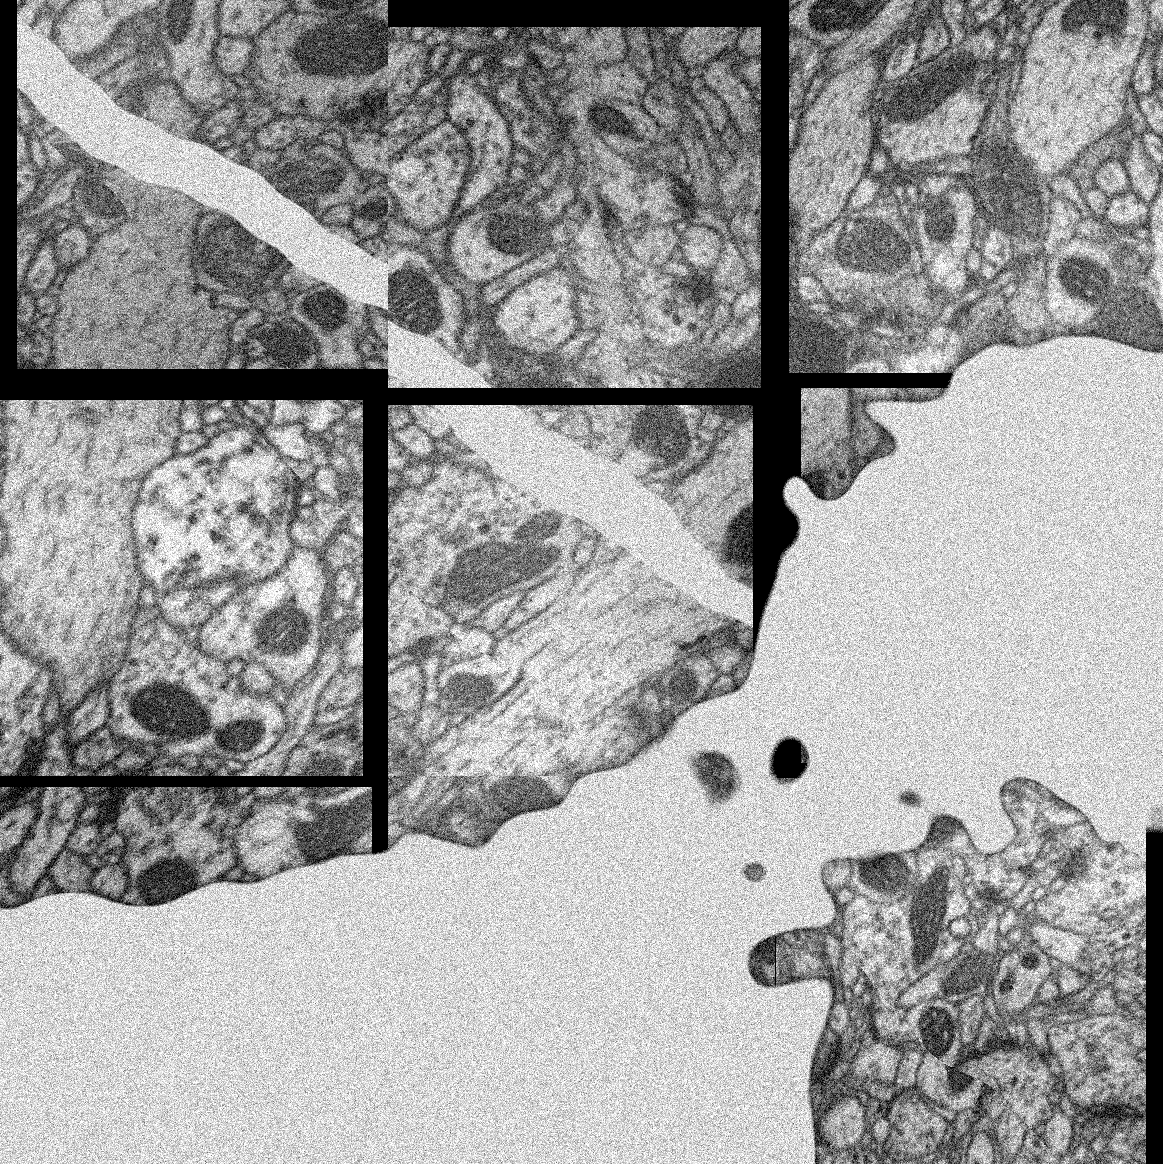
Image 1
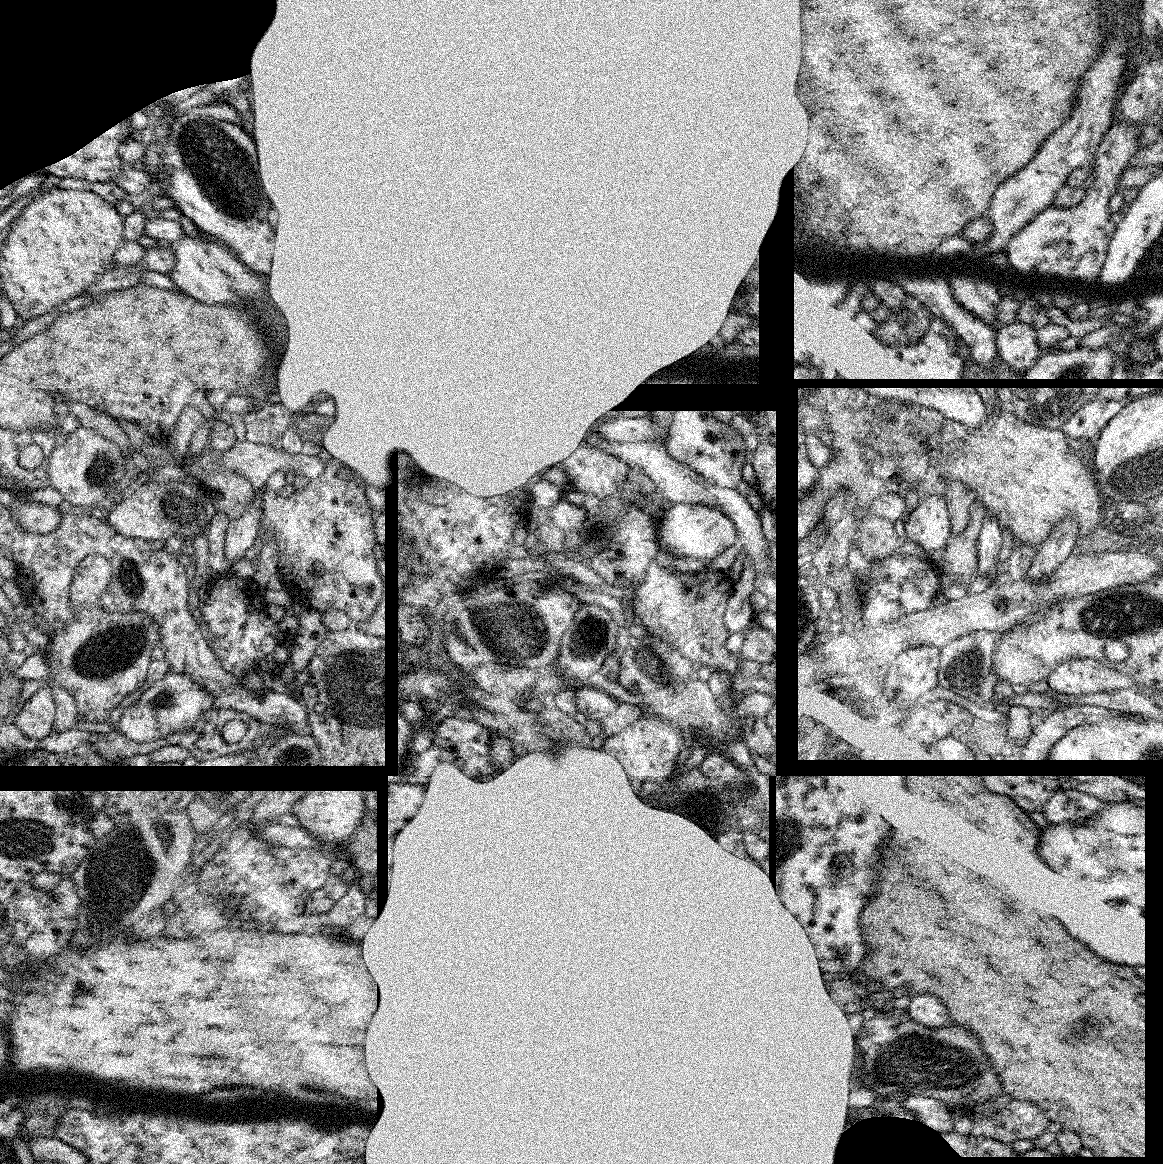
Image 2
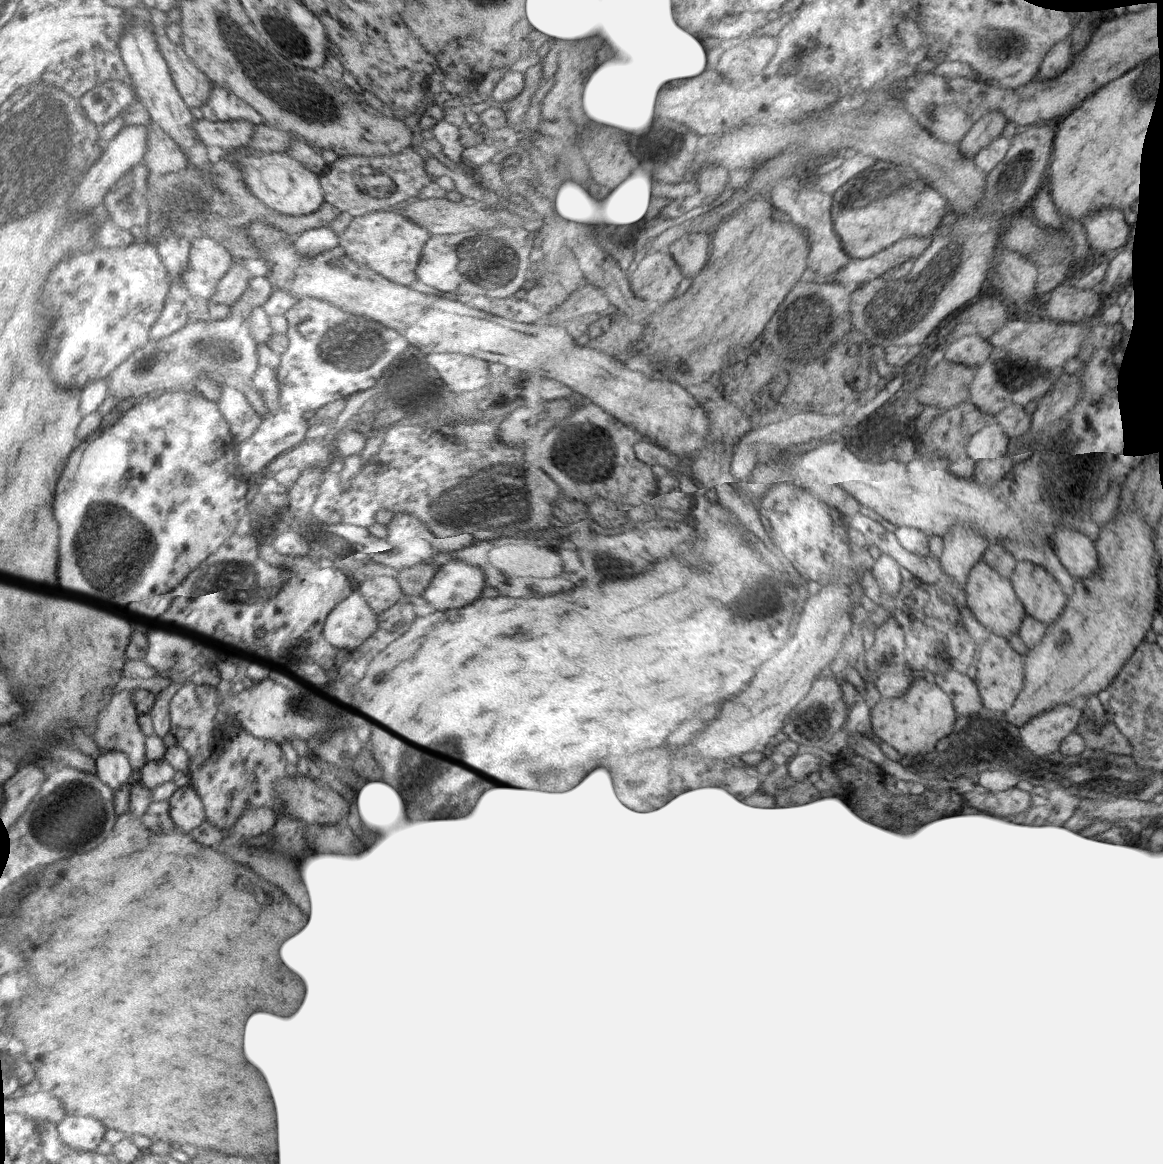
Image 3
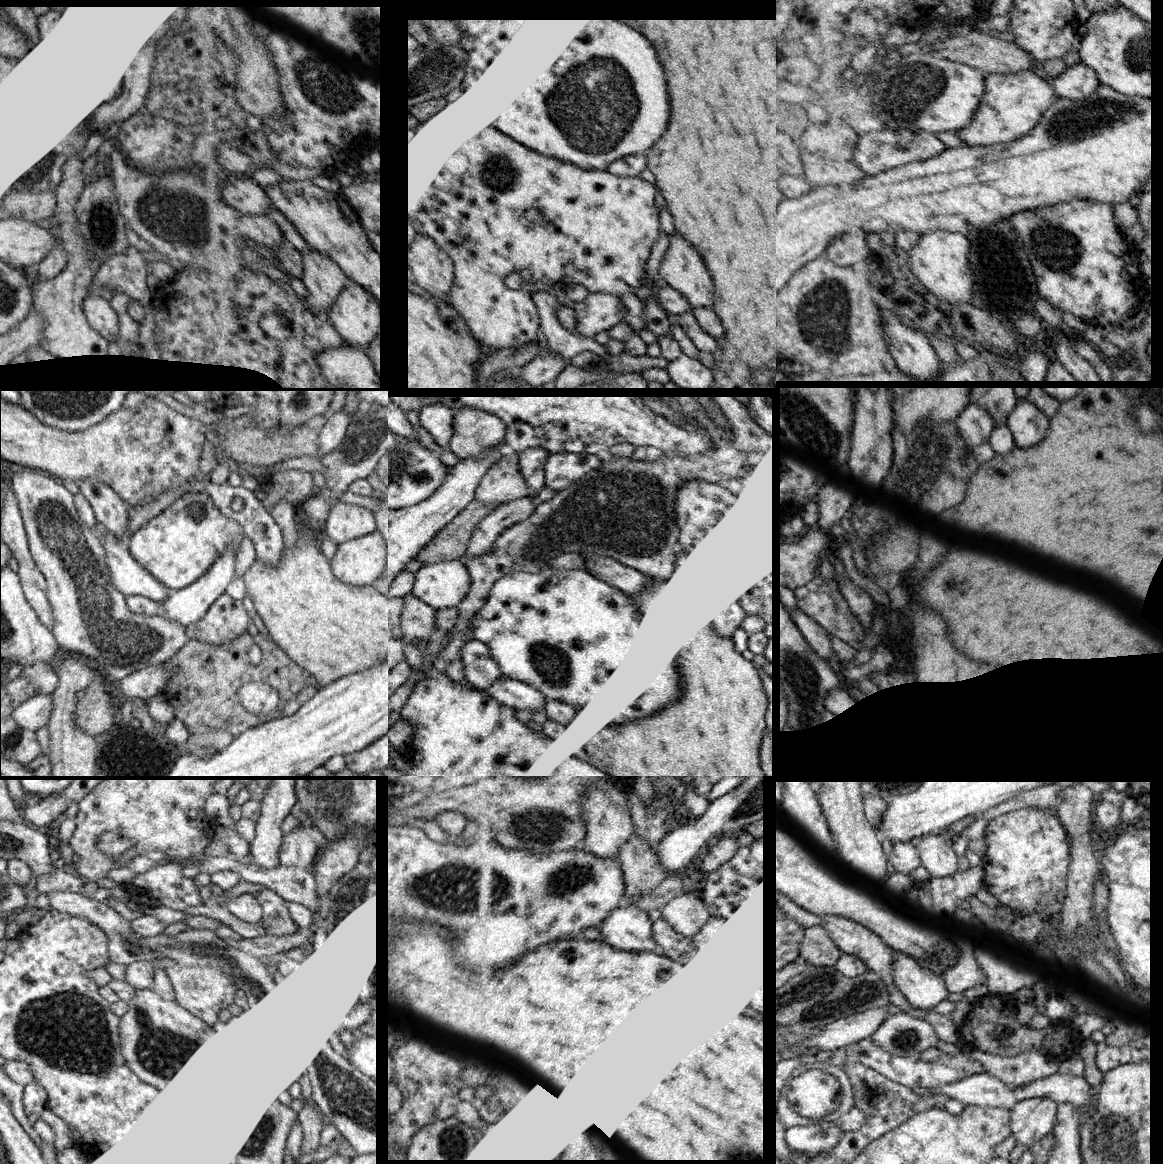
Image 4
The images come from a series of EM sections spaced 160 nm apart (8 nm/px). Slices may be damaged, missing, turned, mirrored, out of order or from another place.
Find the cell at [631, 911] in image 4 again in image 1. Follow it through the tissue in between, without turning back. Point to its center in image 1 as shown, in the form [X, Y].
[496, 615]

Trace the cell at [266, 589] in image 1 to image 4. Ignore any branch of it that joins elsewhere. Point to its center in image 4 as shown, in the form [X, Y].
[493, 206]

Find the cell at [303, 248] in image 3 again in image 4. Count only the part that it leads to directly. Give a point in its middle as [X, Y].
[1079, 83]

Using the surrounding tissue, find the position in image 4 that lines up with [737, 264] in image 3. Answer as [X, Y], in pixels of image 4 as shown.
[296, 561]

